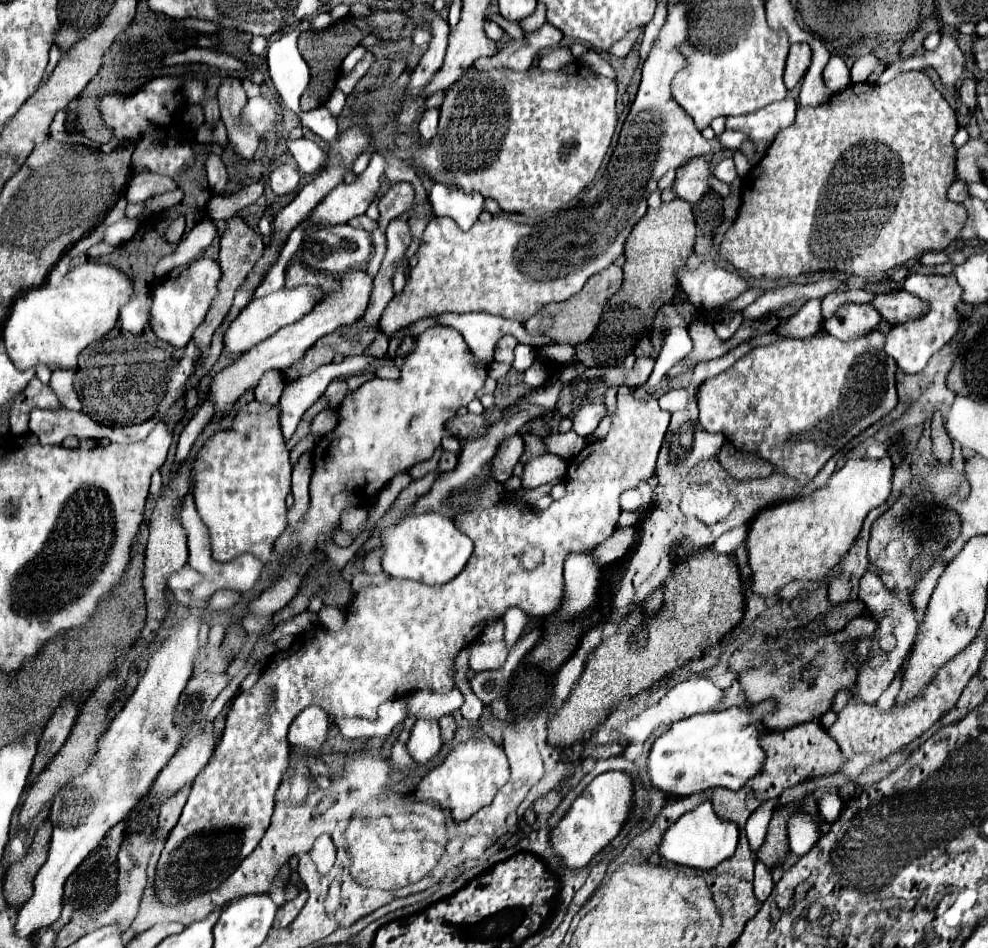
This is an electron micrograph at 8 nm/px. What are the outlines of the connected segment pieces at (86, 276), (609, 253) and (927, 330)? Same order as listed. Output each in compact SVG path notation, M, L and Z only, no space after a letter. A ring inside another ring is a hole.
M83 263L75 265L59 287L45 283L19 295L3 325L3 343L7 355L19 369L47 365L51 369L75 369L79 353L93 341L107 335L119 309L131 299L131 277L113 265Z
M685 1L673 3L667 7L667 19L651 45L649 57L643 63L643 79L637 91L637 97L631 105L631 111L623 123L617 147L611 155L611 161L603 173L603 177L591 189L583 191L577 205L561 211L561 215L551 217L549 221L537 225L521 225L509 221L505 217L493 217L489 223L477 221L469 231L459 231L451 219L431 219L421 235L421 243L417 249L417 267L411 269L411 281L405 285L403 293L397 295L385 308L379 328L388 337L395 331L423 319L429 315L441 313L469 313L469 311L485 311L491 315L501 315L505 319L515 319L519 323L527 321L535 315L543 305L553 301L565 301L571 295L579 293L585 281L607 269L619 255L623 255L625 241L635 227L635 223L647 211L647 197L657 189L659 179L673 167L681 167L691 157L705 153L721 153L725 151L719 139L705 139L701 131L691 123L691 117L675 103L671 95L673 77L687 65L685 57L679 51L679 45L689 37L687 25L687 5Z
M911 273L903 287L917 295L919 299L923 299L927 305L929 305L929 311L927 315L915 319L915 321L909 321L909 323L901 323L901 325L895 325L889 333L887 333L887 341L885 341L885 353L889 357L895 359L897 367L903 371L903 373L919 373L927 361L933 357L933 353L937 353L945 343L949 343L957 331L959 331L959 325L963 321L957 305L961 303L961 287L959 283L955 281L953 275L921 275L921 273Z

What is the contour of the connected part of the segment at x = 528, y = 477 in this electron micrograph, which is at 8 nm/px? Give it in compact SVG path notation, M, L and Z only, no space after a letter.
M541 455L533 457L531 461L525 463L525 473L523 473L523 487L525 489L535 489L539 485L551 483L555 479L561 479L567 475L567 461L557 457L557 455Z

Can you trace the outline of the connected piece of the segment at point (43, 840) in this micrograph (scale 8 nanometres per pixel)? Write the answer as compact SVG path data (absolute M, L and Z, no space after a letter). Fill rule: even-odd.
M45 821L33 839L27 855L13 863L5 875L5 899L11 907L21 907L33 895L33 879L37 871L47 861L47 851L51 843L51 823Z

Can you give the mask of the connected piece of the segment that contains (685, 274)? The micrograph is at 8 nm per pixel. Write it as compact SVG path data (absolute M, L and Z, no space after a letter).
M713 261L701 263L695 271L681 267L677 279L689 301L701 311L721 309L731 299L747 291L747 281L743 277L719 269Z

